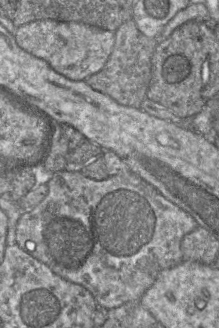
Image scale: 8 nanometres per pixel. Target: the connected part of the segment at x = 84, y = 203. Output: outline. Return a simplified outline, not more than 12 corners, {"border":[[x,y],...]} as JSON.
{"border":[[131,171],[56,172],[16,244],[137,302],[198,224]]}

